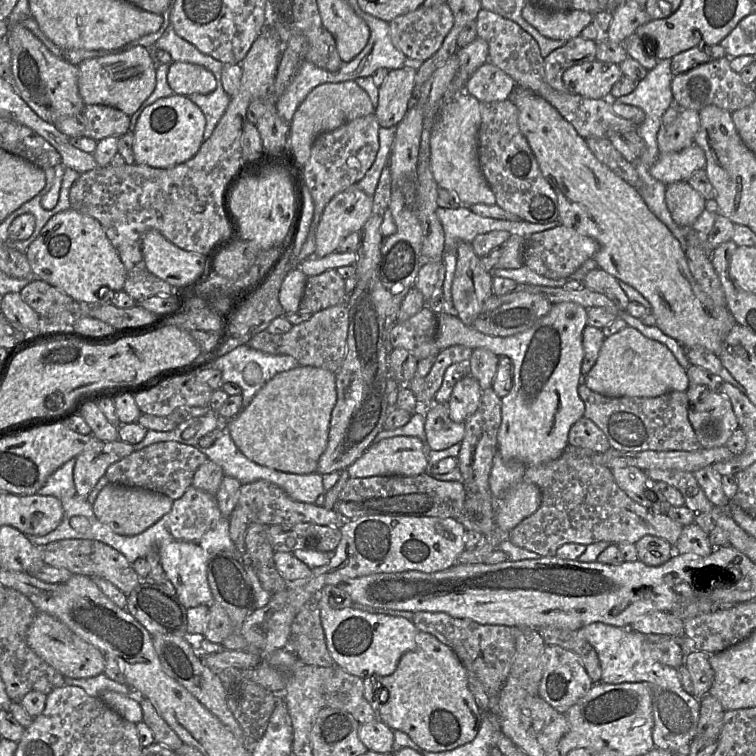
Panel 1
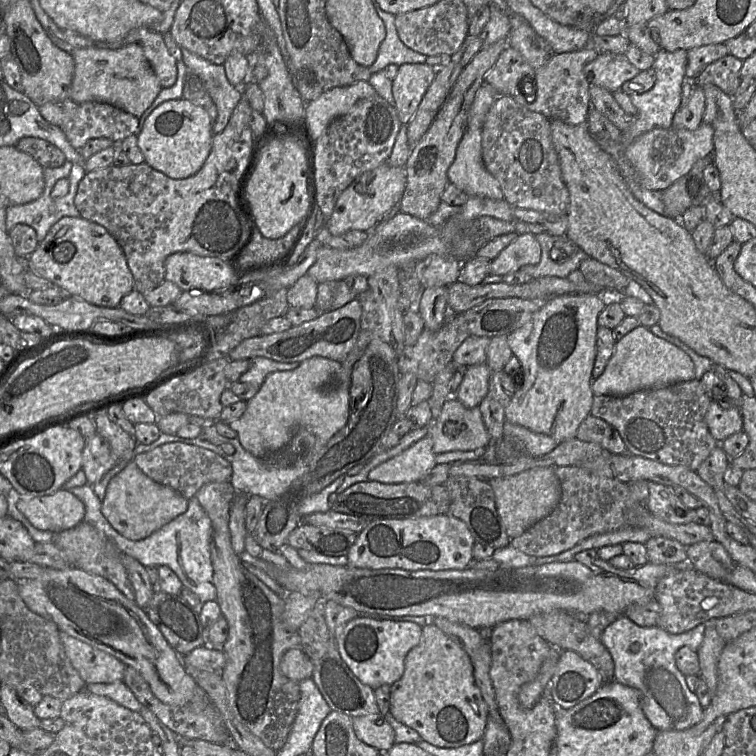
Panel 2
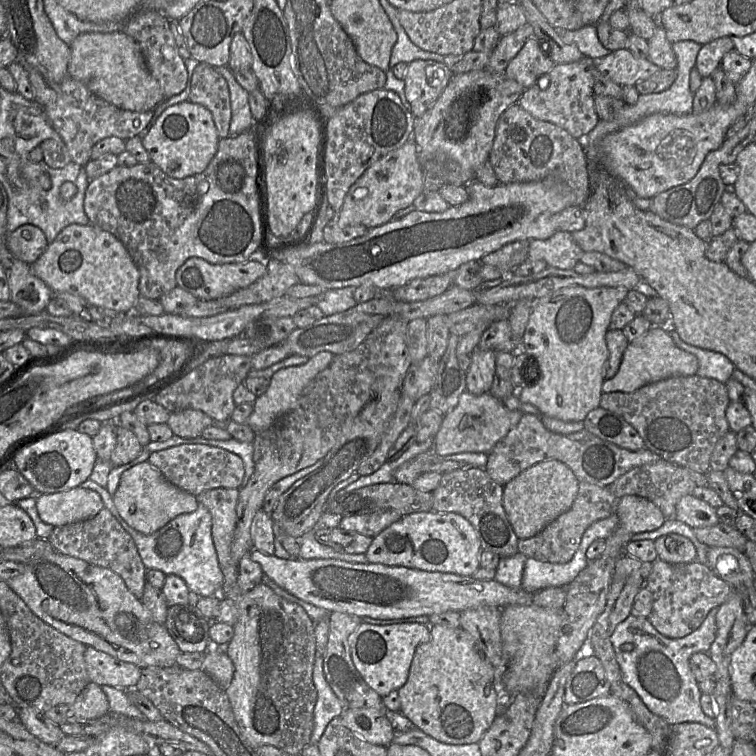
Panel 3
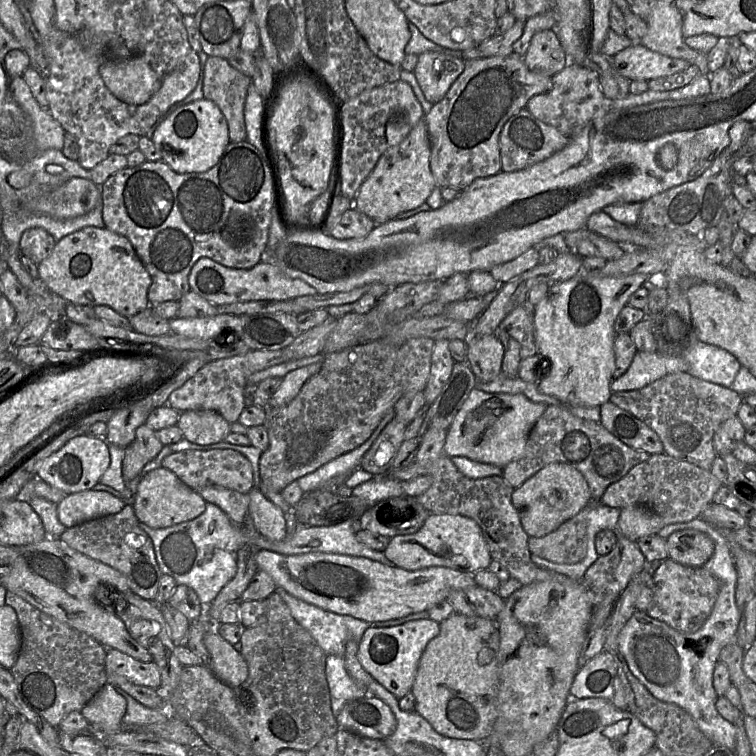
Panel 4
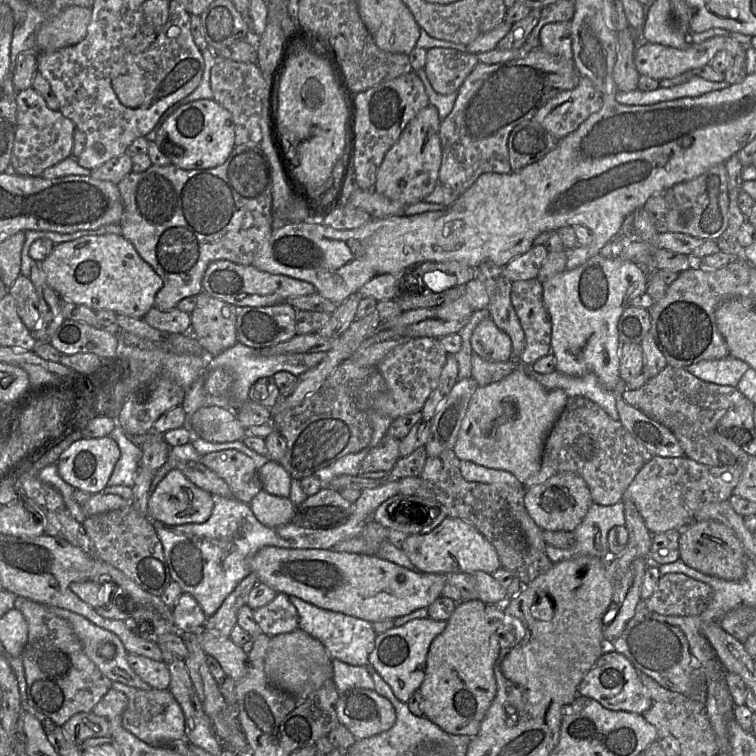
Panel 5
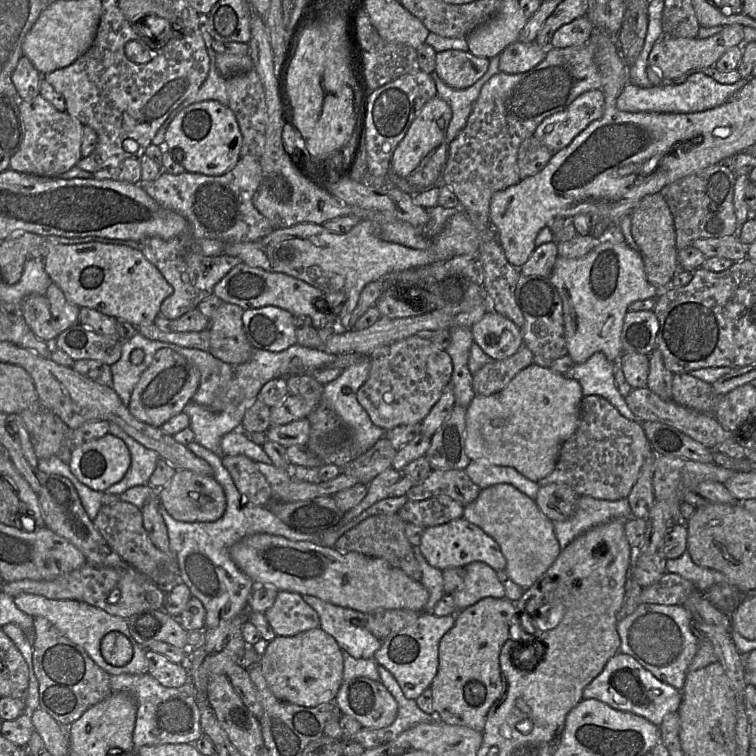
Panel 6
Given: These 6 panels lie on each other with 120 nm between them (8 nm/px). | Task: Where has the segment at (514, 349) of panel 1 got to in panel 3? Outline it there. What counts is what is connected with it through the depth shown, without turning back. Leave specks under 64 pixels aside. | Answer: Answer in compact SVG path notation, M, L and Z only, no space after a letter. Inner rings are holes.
M572 286L555 291L537 301L523 335L523 345L525 353L533 356L536 360L533 362L532 368L537 370L538 378L530 388L517 391L518 398L522 403L537 407L542 416L566 422L584 421L592 410L599 407L609 356L605 335L609 330L613 311L625 300L629 291L625 287L588 289Z

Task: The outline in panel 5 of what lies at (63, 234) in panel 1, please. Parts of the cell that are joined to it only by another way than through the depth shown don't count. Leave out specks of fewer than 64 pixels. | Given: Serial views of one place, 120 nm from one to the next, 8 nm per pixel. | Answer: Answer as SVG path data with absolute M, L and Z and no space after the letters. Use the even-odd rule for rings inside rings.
M120 234L83 236L73 241L54 246L50 256L41 263L48 284L63 300L85 305L94 311L111 310L117 315L126 315L137 319L154 307L155 296L163 287L162 278L137 252L133 244Z

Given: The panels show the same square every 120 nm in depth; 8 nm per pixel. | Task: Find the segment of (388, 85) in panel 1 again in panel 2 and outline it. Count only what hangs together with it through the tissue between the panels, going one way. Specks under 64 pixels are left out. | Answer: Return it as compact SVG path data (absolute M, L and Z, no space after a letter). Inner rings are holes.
M426 63L403 64L399 66L396 77L392 80L394 107L400 122L408 124L433 82L436 72Z

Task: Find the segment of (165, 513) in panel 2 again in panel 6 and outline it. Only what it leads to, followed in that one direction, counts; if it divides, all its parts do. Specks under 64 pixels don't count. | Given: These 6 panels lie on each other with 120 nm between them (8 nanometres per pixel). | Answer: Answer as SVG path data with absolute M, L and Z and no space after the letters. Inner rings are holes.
M177 470L165 486L157 489L157 497L166 511L181 522L214 522L226 510L224 490L214 476L204 476L190 470Z

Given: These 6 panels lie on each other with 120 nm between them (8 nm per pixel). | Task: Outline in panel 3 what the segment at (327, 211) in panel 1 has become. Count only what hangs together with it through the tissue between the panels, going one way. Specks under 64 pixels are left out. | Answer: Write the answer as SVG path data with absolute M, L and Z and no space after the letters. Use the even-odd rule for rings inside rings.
M412 139L390 151L357 179L348 190L342 207L337 212L340 227L363 225L368 229L383 225L393 219L395 213L412 205L423 193L424 173L419 149Z

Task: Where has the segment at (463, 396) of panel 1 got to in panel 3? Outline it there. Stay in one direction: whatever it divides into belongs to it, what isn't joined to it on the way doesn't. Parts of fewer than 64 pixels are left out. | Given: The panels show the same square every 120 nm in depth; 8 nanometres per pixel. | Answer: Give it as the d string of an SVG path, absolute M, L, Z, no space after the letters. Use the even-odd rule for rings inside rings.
M476 348L471 354L471 365L466 374L466 391L474 395L488 393L496 369L496 351Z

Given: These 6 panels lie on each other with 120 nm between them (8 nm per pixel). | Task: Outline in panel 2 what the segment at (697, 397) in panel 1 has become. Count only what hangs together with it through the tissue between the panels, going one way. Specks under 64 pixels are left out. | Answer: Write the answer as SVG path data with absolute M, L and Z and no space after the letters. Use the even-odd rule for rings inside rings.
M728 396L725 399L713 399L705 415L709 432L721 444L734 433L743 430L740 409Z

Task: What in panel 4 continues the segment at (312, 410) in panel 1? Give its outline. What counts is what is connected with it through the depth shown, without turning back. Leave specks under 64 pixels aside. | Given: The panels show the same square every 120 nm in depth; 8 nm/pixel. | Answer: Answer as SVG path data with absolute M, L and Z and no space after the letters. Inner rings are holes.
M316 362L288 372L276 392L271 394L267 408L277 408L292 401L303 384L322 367L322 362Z

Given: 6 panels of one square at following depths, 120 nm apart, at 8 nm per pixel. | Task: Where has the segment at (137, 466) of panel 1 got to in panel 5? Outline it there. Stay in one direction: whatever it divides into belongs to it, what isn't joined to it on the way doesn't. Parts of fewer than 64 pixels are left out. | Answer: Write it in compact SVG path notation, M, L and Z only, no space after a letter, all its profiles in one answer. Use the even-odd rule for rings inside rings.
M238 450L210 452L201 455L199 461L222 478L228 484L233 496L241 502L249 504L262 490L254 461Z

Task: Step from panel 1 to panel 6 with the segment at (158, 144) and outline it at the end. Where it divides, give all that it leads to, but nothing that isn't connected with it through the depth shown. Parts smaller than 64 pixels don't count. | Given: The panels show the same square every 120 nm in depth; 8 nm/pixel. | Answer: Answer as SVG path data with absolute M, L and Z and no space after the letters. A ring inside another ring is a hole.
M215 100L194 103L182 109L170 123L164 147L187 172L220 176L241 158L242 134L233 111Z

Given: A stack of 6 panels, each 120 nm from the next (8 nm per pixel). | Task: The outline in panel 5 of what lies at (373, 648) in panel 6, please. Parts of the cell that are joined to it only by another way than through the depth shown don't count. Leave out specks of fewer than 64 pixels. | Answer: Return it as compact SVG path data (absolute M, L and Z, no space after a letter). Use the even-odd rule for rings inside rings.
M295 596L289 598L298 611L299 629L321 641L332 659L354 666L368 666L377 635L371 622L317 607Z

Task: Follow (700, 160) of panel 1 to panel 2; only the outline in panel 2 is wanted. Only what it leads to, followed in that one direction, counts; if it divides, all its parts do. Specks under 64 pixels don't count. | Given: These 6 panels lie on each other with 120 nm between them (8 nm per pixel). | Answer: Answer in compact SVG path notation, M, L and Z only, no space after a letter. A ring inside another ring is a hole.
M705 123L695 130L655 128L632 141L625 148L625 156L635 169L642 187L664 191L687 175L698 160L712 155L713 135L713 127Z

